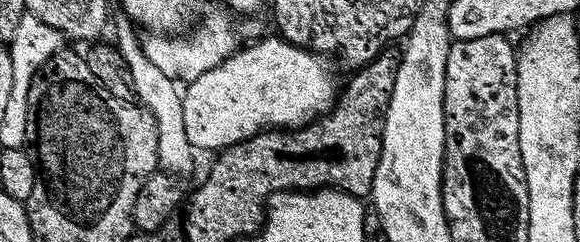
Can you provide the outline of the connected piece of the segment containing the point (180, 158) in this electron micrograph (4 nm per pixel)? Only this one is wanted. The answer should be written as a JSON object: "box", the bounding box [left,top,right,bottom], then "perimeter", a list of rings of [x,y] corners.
{"box":[115,17,195,176],"perimeter":[[[118,17],[117,38],[115,45],[123,52],[123,60],[127,60],[127,68],[131,68],[131,84],[136,101],[151,112],[157,129],[157,165],[162,171],[168,171],[176,176],[184,176],[193,170],[195,151],[191,140],[187,140],[187,132],[183,124],[183,97],[174,79],[163,76],[159,68],[145,55],[142,39],[137,39],[138,31],[135,23],[127,17]]]}

